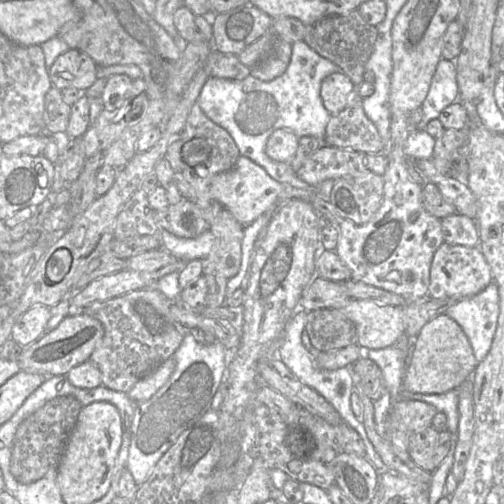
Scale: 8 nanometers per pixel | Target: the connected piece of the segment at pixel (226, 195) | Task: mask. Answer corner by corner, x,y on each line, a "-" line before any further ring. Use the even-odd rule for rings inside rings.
240,155
230,170
219,173
211,179
209,191
211,197
224,206
240,224
247,226
278,202
294,199
288,197
290,190
286,187
292,186
275,181
261,166

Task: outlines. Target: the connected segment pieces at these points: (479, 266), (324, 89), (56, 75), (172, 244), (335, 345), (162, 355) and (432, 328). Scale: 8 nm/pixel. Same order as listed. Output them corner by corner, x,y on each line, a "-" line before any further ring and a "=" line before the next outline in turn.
444,242
432,259
428,297
433,299
469,298
480,293
492,281
490,266
479,247
=
341,70
326,78
321,83
320,96
330,115
342,112
355,93
355,85
=
68,49
55,59
48,75
52,87
59,90
74,87
86,91
97,80
97,66
83,51
=
162,229
158,236
162,242
162,248
183,262
204,260
215,242
215,237
210,231
196,238
182,238
=
324,308
307,314
305,331
310,345
319,351
331,351
356,345
355,324
340,309
=
143,288
95,302
83,310
104,327
104,336
89,358
102,372
102,385
128,393
139,380
173,356
189,331
171,319
171,304
156,288
=
440,314
425,324
413,341
411,361
405,370
402,386
409,392
443,394
454,390
478,365
462,328
446,314

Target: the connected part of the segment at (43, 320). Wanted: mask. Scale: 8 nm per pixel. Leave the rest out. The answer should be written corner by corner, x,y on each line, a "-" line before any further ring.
35,305
17,319
10,338
22,347
27,347
46,332
49,319
50,308
45,305

